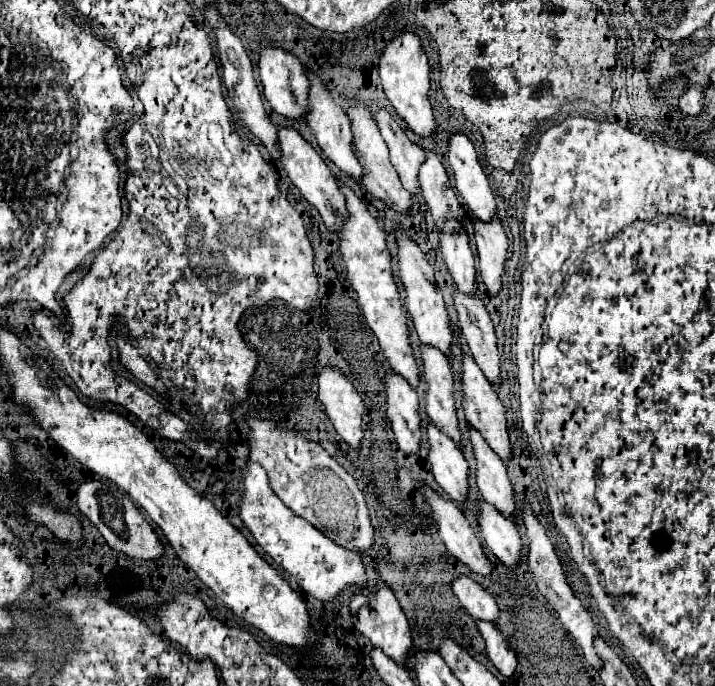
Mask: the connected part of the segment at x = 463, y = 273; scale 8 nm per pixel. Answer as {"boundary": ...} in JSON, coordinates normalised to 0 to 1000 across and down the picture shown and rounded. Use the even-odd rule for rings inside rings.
{"boundary":[[[627,321],[621,332],[615,335],[618,347],[618,373],[627,388],[629,402],[635,405],[635,417],[641,426],[652,431],[669,429],[669,411],[666,411],[666,391],[663,391],[663,373],[655,359],[655,344],[649,335],[643,341],[632,341],[643,329],[641,321]]]}

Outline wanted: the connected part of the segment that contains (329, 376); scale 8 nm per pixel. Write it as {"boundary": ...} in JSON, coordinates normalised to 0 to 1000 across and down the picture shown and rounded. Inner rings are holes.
{"boundary":[[[459,534],[445,548],[445,563],[448,563],[445,580],[453,589],[456,603],[462,606],[462,615],[467,618],[467,627],[476,633],[476,638],[490,653],[501,656],[509,638],[509,627],[506,627],[509,583],[506,577],[498,571],[490,554],[464,534]]]}

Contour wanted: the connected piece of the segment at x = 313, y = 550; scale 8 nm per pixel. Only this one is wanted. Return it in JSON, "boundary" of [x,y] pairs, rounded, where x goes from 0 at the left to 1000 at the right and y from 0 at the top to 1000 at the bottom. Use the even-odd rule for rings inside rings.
{"boundary":[[[347,673],[341,691],[341,726],[336,732],[338,761],[352,776],[358,790],[369,799],[369,805],[380,810],[389,825],[406,834],[406,840],[414,843],[428,866],[439,869],[448,878],[464,878],[481,860],[492,854],[509,857],[515,851],[503,808],[464,793],[464,787],[453,784],[445,770],[431,764],[425,755],[417,755],[403,738],[397,738],[397,732],[380,717],[375,694],[369,682],[364,682],[364,676]]]}

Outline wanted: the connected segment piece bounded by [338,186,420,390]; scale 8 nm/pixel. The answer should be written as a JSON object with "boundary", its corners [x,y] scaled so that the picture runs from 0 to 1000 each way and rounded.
{"boundary":[[[476,271],[476,277],[487,286],[484,303],[490,309],[487,321],[481,324],[481,329],[473,341],[476,344],[473,359],[476,359],[476,367],[481,373],[481,385],[487,394],[487,411],[501,429],[512,472],[526,487],[545,536],[582,569],[585,557],[587,557],[587,539],[585,539],[582,522],[579,522],[576,507],[573,507],[568,452],[559,440],[559,426],[557,426],[557,417],[551,411],[551,402],[548,402],[548,385],[545,385],[548,373],[545,373],[545,364],[540,359],[540,344],[537,344],[534,332],[529,329],[529,324],[523,321],[523,315],[512,306],[509,294],[503,289],[498,289],[490,274]]]}

